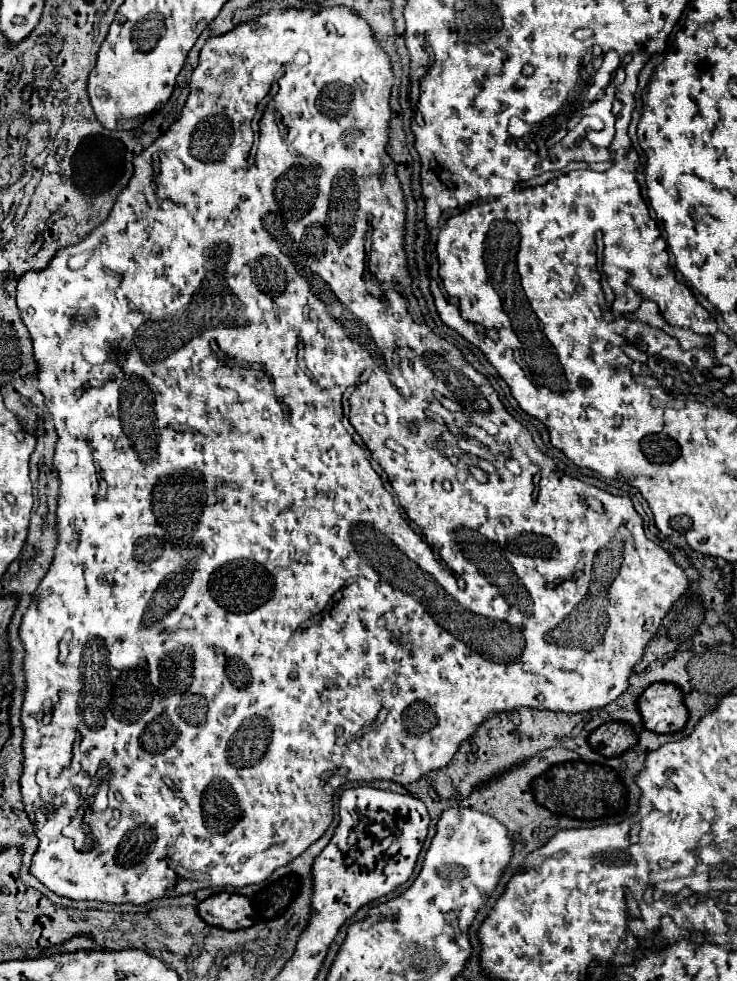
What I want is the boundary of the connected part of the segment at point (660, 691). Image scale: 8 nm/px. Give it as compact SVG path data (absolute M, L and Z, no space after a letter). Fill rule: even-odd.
M654 683L642 695L638 709L644 717L644 727L654 733L676 733L688 721L682 691L674 683Z

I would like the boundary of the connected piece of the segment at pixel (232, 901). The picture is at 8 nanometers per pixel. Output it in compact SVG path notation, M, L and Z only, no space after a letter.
M214 893L196 905L198 915L212 927L220 929L246 929L254 923L254 909L244 895Z

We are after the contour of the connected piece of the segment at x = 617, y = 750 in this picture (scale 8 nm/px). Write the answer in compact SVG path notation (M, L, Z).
M604 723L588 735L590 747L604 757L618 757L638 743L638 735L626 723Z

